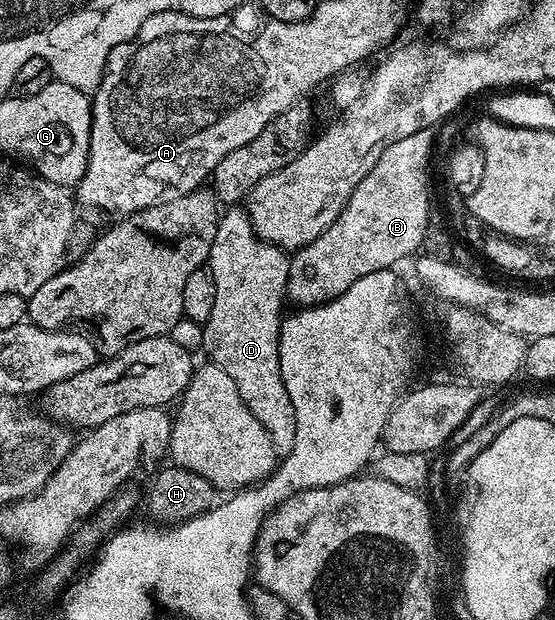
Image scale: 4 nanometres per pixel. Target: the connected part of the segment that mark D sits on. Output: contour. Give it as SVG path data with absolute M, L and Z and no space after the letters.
M228 209L219 216L214 239L210 245L210 253L206 264L212 272L214 289L214 309L210 309L210 317L203 323L203 350L208 350L207 358L218 364L234 381L246 409L258 417L258 421L270 433L270 441L274 441L277 456L283 457L294 449L294 433L296 432L296 410L290 401L290 393L286 393L286 385L282 381L280 368L280 306L286 303L285 295L288 285L289 252L267 243L256 236L252 228L252 219L247 210Z

